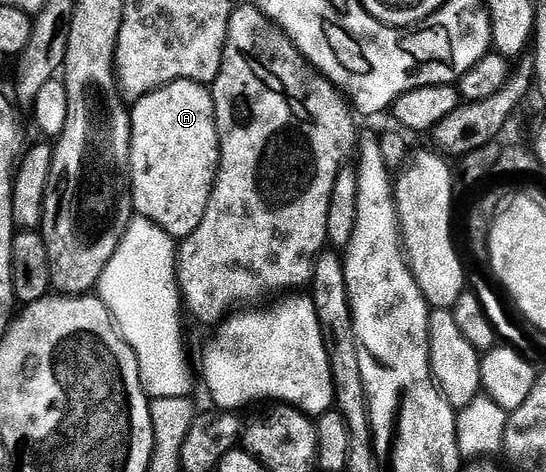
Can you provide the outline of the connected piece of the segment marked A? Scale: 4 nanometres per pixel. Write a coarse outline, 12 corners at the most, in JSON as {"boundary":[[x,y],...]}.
{"boundary":[[205,84],[135,100],[132,205],[177,241],[220,167]]}

